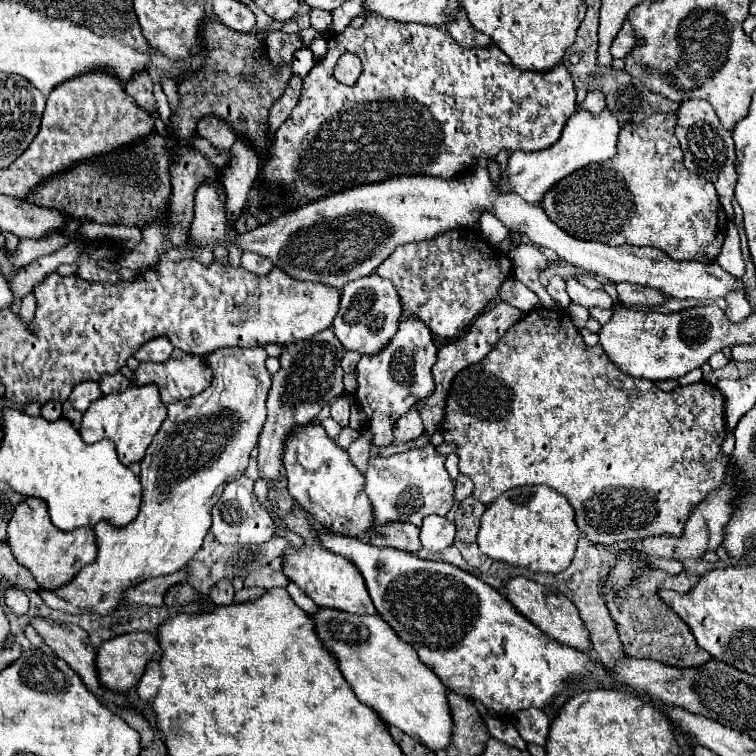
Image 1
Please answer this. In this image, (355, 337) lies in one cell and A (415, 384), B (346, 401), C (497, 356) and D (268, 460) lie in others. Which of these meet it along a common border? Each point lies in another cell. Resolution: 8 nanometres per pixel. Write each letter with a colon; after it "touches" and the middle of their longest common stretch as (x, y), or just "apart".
A: touches (389, 340)
B: apart
C: apart
D: touches (337, 338)

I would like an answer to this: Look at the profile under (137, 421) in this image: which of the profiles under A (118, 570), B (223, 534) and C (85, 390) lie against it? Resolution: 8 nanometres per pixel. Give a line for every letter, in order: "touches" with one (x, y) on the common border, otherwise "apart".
A: touches (155, 434)
B: apart
C: touches (91, 403)

